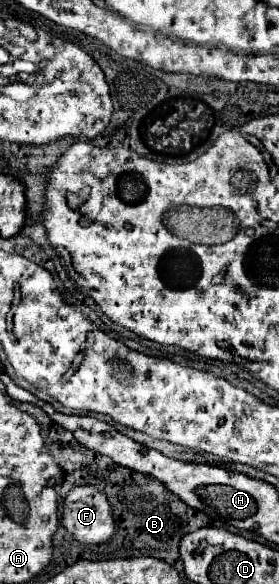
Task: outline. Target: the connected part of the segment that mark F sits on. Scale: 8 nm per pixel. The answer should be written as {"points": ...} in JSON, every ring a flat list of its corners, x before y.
{"points":[[77,486,65,498,65,530,83,544,107,542,115,532,115,520,107,496,95,486]]}

